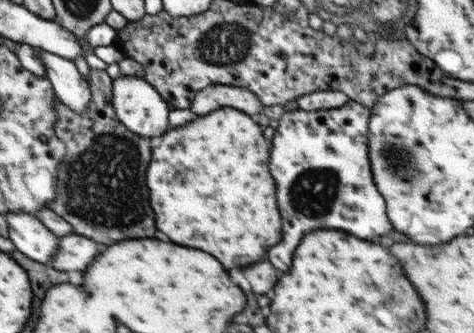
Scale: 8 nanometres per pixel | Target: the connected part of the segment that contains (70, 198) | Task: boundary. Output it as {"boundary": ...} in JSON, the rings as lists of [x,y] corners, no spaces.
{"boundary":[[[90,68],[85,79],[90,90],[88,105],[82,113],[69,109],[54,95],[56,110],[55,134],[64,142],[66,153],[56,172],[56,197],[48,201],[48,209],[53,210],[64,222],[72,226],[72,233],[92,240],[124,240],[124,238],[152,238],[154,236],[154,214],[148,206],[148,192],[144,186],[144,170],[150,162],[150,138],[132,134],[116,116],[111,105],[112,80],[105,70]]]}

